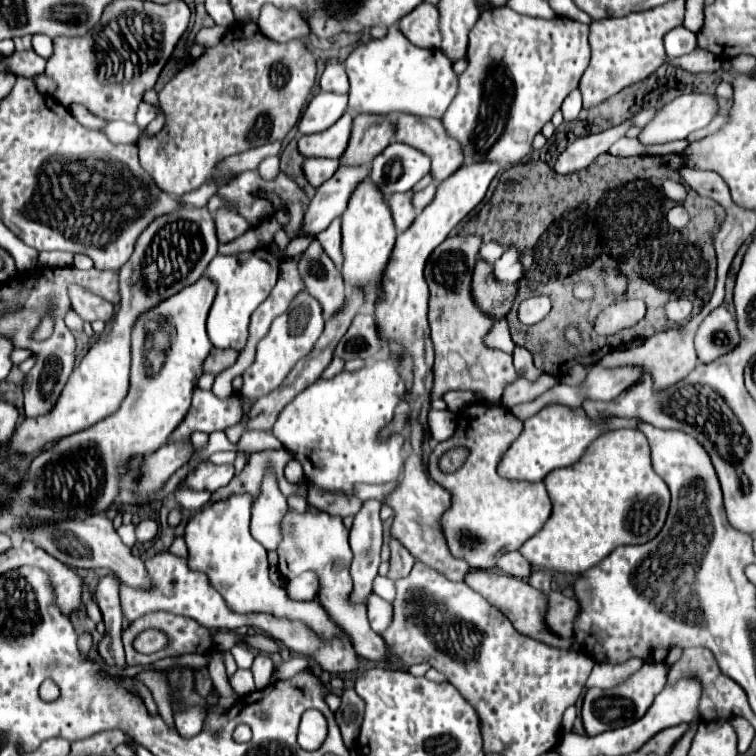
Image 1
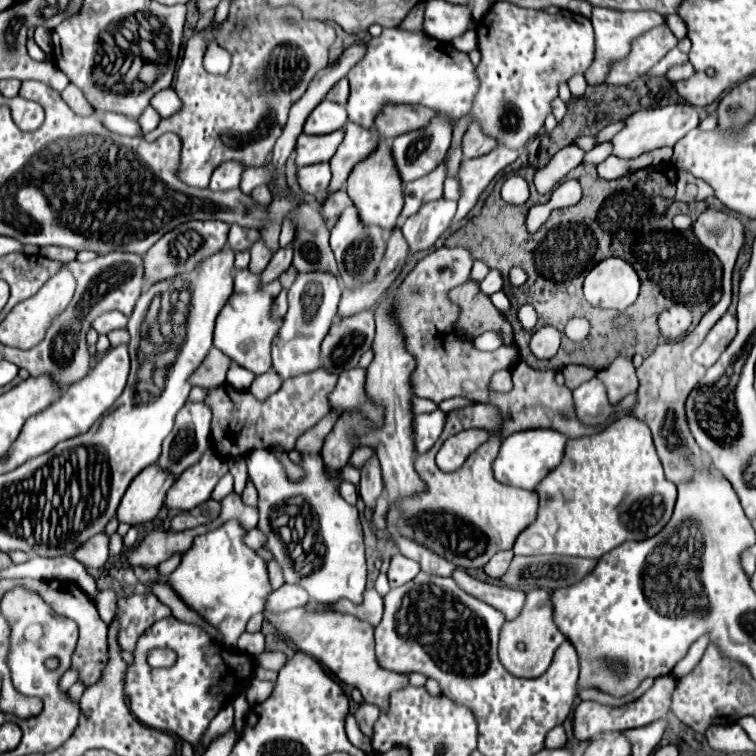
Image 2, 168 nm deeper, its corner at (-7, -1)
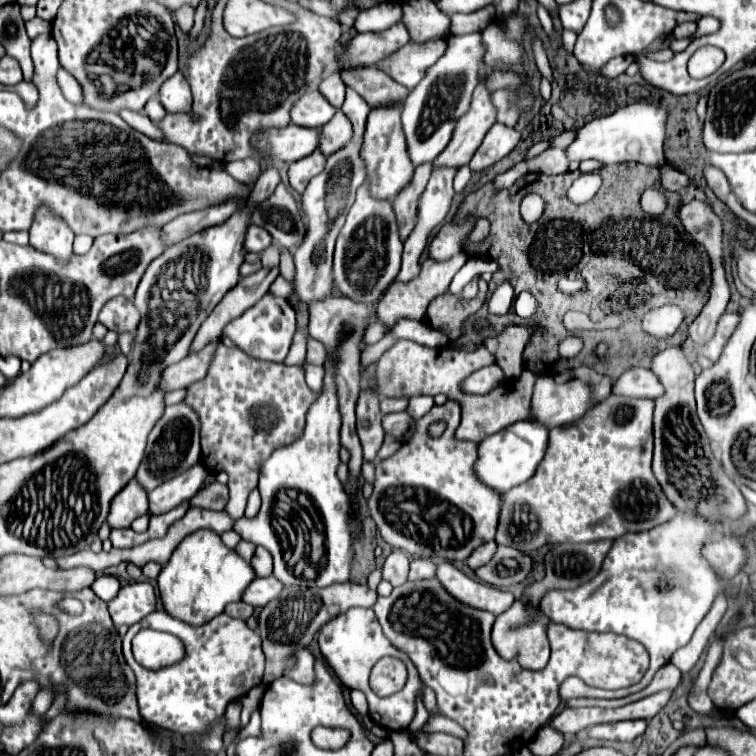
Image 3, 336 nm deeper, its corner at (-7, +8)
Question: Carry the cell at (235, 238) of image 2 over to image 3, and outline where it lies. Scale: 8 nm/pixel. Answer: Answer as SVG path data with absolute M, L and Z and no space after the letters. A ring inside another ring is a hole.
M250 226L246 232L246 250L248 252L262 252L272 244L272 236L262 226Z

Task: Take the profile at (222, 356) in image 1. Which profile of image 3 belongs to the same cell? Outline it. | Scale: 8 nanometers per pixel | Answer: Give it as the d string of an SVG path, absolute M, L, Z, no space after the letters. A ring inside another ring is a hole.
M212 342L204 350L190 354L188 358L182 358L180 362L164 368L164 374L160 378L160 390L164 390L164 392L178 390L178 388L190 386L190 384L198 382L200 378L204 378L204 374L208 372L216 344L218 342Z

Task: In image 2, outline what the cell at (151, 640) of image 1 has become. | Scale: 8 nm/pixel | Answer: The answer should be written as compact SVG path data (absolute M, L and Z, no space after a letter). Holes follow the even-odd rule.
M174 617L154 623L136 643L134 665L128 665L126 671L126 699L130 711L148 727L170 731L190 741L194 749L202 751L202 739L216 717L216 713L232 699L238 691L244 691L252 679L254 663L246 653L232 653L220 643L212 641L200 627L182 623ZM153 648L172 649L178 659L168 669L152 669L147 663L147 655ZM212 685L222 685L222 695L212 697L208 689Z

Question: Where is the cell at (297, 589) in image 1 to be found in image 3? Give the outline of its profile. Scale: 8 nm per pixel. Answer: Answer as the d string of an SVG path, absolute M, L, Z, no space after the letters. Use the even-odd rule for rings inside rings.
M274 576L268 578L254 578L248 586L248 590L244 590L244 598L242 602L254 606L254 608L262 608L266 606L272 598L276 598L282 592L284 584L278 582Z

